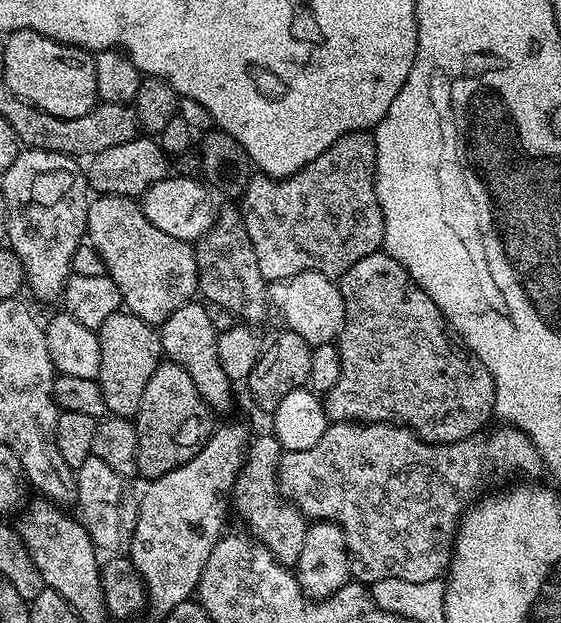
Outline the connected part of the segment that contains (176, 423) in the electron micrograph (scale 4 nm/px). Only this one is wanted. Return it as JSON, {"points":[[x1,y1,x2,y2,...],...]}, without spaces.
{"points":[[159,363,152,378,148,378,144,398,140,398,140,410,133,417,138,443,137,475,145,478,163,476,191,460,210,439,210,433,216,427,213,418,211,408,204,398,200,398,192,378,188,378,188,370,178,364]]}

